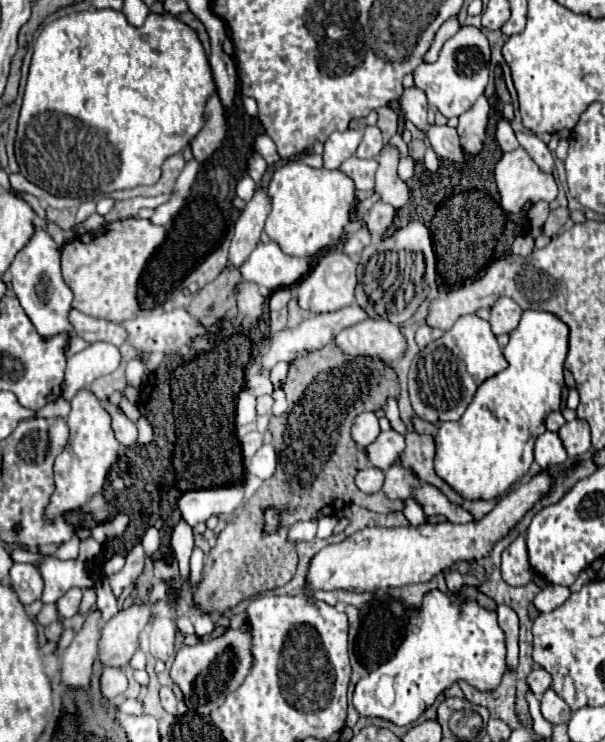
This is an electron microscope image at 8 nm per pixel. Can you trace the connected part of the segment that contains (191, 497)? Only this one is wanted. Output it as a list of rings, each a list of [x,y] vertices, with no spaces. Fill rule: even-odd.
[[[210,488],[210,490],[188,490],[178,500],[180,514],[188,526],[206,522],[212,514],[232,514],[242,502],[242,488]]]

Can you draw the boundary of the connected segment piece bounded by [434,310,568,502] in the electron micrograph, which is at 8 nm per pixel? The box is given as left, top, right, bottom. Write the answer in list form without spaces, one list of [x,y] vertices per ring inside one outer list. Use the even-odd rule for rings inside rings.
[[[526,310],[522,314],[520,326],[510,334],[510,342],[504,348],[508,368],[496,376],[484,380],[464,416],[454,422],[442,422],[436,442],[434,470],[436,474],[452,486],[466,500],[494,500],[502,496],[512,484],[524,478],[530,464],[534,462],[534,442],[546,430],[546,418],[550,412],[560,410],[562,386],[564,386],[564,358],[568,352],[568,326],[560,322],[554,314]]]

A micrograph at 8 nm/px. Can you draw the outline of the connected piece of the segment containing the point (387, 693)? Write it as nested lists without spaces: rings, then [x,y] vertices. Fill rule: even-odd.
[[[432,590],[424,596],[424,606],[416,616],[410,618],[406,640],[398,648],[398,652],[382,666],[364,676],[354,688],[354,708],[360,716],[376,716],[390,720],[396,726],[408,726],[430,706],[436,696],[442,694],[450,684],[458,680],[466,680],[478,690],[494,690],[500,684],[500,678],[506,670],[506,644],[504,632],[496,622],[496,612],[478,606],[474,600],[464,600],[464,606],[456,606],[448,600],[440,590]]]

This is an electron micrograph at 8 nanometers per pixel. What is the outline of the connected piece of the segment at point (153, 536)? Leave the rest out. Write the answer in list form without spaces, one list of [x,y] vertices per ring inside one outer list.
[[[150,526],[146,530],[146,534],[142,536],[142,546],[144,546],[144,552],[148,556],[152,556],[160,548],[160,534],[158,534],[158,530],[154,526]]]

